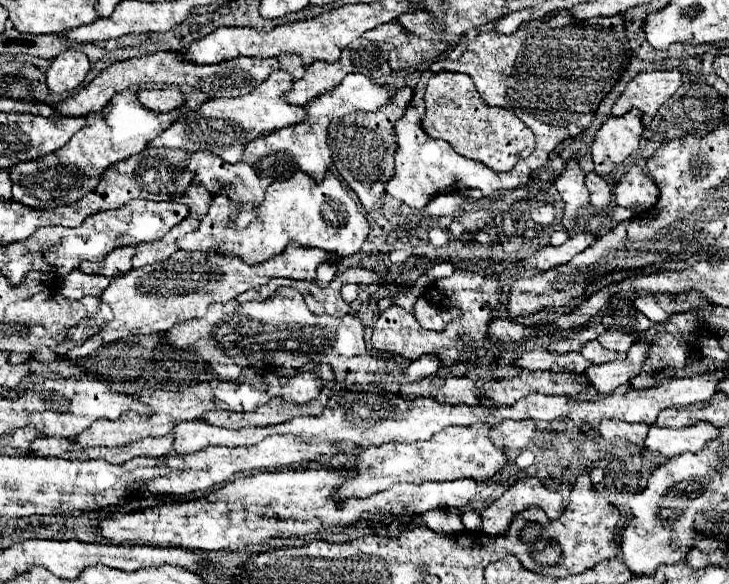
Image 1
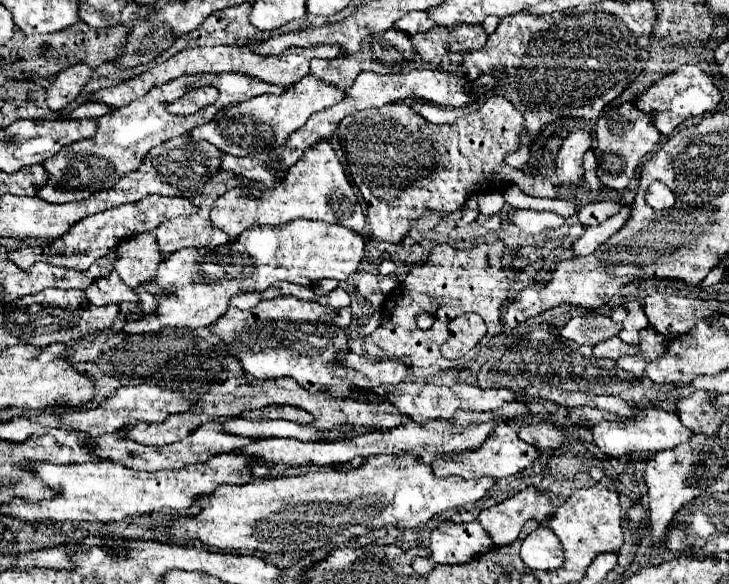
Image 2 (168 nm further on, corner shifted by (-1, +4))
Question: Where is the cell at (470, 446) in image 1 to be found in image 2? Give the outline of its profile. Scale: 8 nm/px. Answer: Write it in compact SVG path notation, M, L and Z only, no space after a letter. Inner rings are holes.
M500 423L492 429L488 439L472 451L462 451L462 453L450 453L450 455L436 455L430 461L430 469L434 477L448 477L448 475L460 475L464 479L478 479L478 477L492 477L492 479L502 479L516 475L518 471L524 471L532 467L532 463L538 459L538 449L524 443L518 439L516 431L508 423Z

